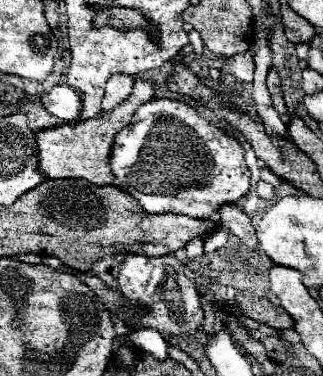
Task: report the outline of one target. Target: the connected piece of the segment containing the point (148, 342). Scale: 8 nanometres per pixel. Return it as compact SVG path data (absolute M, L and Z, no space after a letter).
M151 328L133 330L133 332L129 334L129 340L131 340L137 348L141 348L141 350L153 354L153 356L159 358L159 360L165 360L165 358L167 358L167 344L165 344L165 340L161 338L161 334L159 334L157 330L151 330Z

